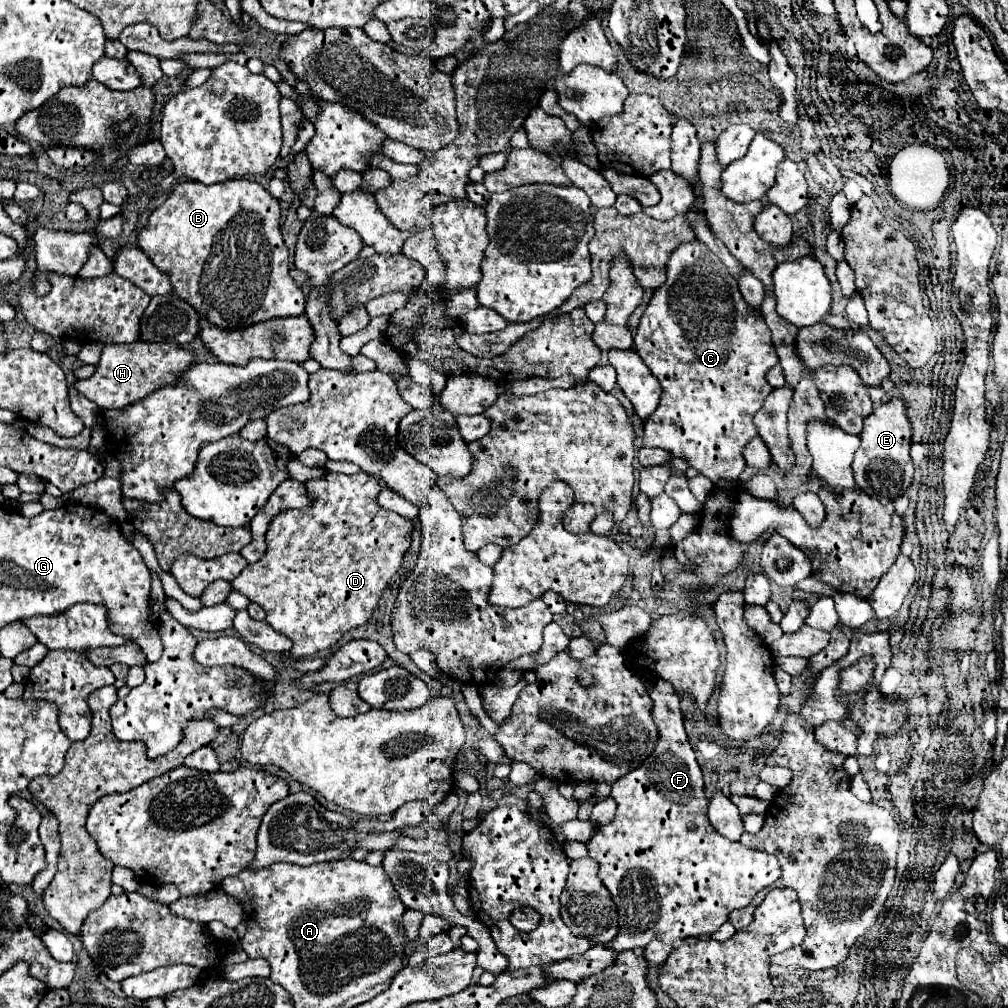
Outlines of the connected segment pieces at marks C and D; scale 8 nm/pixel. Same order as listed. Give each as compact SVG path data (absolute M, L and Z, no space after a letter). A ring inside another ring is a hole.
M702 242L680 244L666 264L666 276L666 282L654 292L634 334L634 350L664 388L658 408L644 422L642 440L644 446L656 446L666 450L672 458L686 460L688 466L710 478L716 490L720 480L738 482L746 470L742 450L758 436L752 418L772 392L766 372L778 362L778 356L766 322L748 308L736 278Z
M326 470L322 478L308 480L304 486L308 488L308 496L312 496L312 504L308 504L308 508L296 508L296 512L280 512L280 516L272 518L266 532L268 550L264 558L246 566L232 582L238 592L266 610L266 622L274 630L294 642L290 650L292 658L308 658L320 650L328 650L344 632L368 622L392 574L400 568L410 548L414 528L412 520L376 504L382 486L366 472L338 474Z

